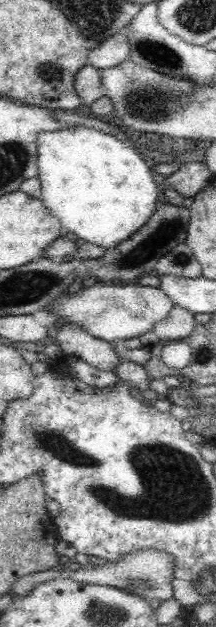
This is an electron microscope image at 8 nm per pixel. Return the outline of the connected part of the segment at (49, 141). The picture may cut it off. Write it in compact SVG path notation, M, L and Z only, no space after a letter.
M86 126L41 132L36 139L36 148L42 202L61 222L64 232L71 231L87 243L95 243L107 251L119 247L145 225L162 200L162 188L155 184L146 159L113 135Z

